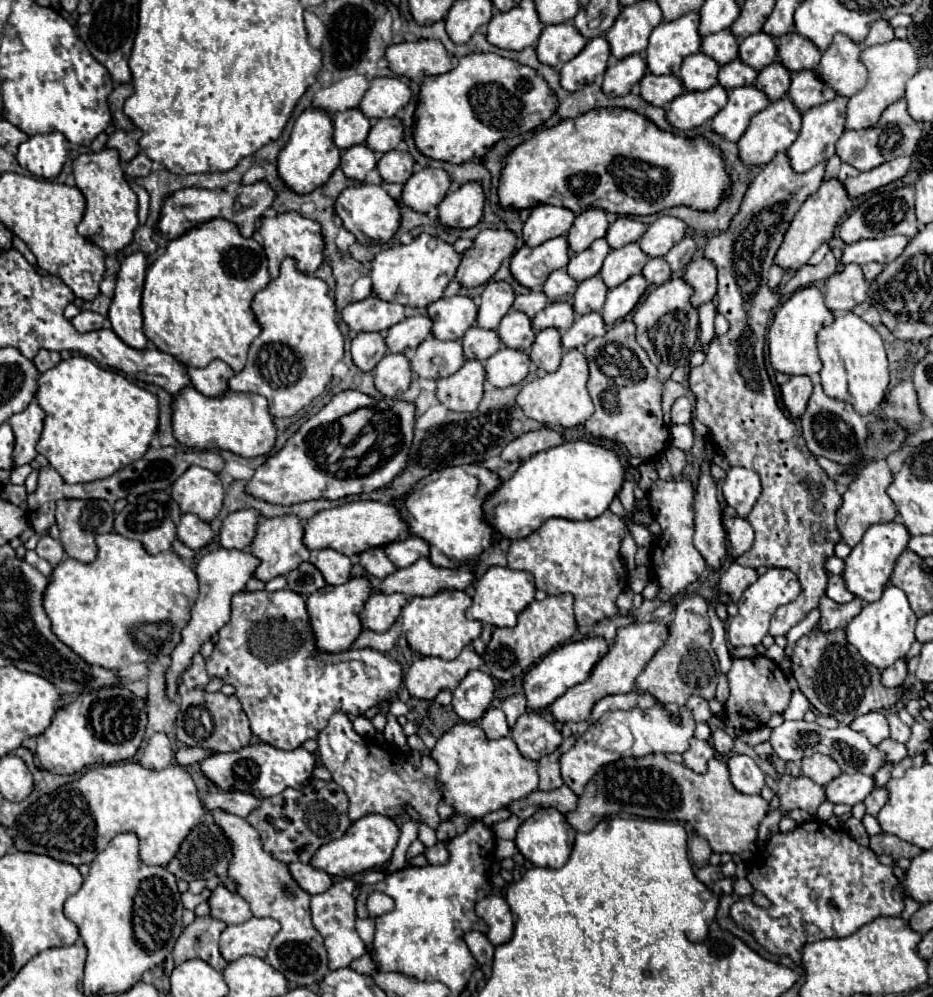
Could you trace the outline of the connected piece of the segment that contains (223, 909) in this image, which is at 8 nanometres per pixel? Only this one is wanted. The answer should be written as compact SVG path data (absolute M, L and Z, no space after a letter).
M225 886L215 888L215 892L209 898L209 906L211 906L211 916L215 920L225 922L227 926L241 924L253 916L249 904L239 894L229 892Z

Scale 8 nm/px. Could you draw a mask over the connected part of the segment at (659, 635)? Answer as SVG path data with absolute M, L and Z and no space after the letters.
M635 620L633 624L619 628L617 630L615 644L595 664L595 670L591 672L591 676L585 682L569 688L561 698L557 698L549 706L553 718L557 722L561 722L561 724L563 722L583 722L583 720L589 720L591 708L593 708L593 704L599 698L609 696L609 694L625 694L625 692L631 692L635 678L643 672L643 668L653 658L653 654L663 646L663 642L667 640L667 634L669 634L667 624L659 624L659 622L653 622L653 620L649 620L649 622Z

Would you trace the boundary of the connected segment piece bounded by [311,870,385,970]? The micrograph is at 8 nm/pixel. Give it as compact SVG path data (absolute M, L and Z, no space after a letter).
M370 870L360 881L355 878L337 878L333 880L329 892L311 896L311 916L313 916L313 924L319 930L319 934L325 940L325 948L327 948L327 956L329 956L329 968L331 970L339 970L349 966L353 960L361 958L367 950L363 940L359 938L357 930L355 930L355 898L353 898L353 888L359 883L362 884L375 884L383 878L384 872L377 870Z

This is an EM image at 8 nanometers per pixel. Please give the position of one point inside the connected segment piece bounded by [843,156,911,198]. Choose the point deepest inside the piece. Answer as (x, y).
(894, 169)

